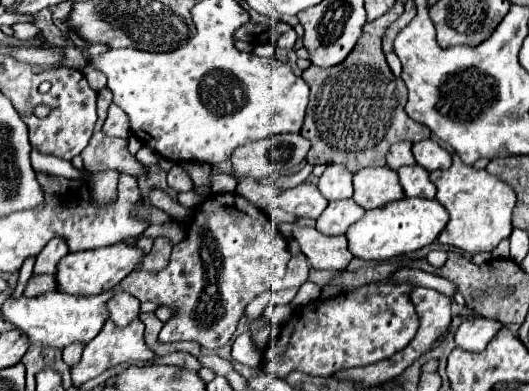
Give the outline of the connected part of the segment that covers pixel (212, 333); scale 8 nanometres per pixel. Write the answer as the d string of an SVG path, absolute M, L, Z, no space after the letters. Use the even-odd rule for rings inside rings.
M212 194L204 204L194 208L194 218L188 222L188 238L174 246L170 264L162 272L147 272L138 268L120 282L120 288L138 300L150 300L176 310L176 314L162 326L158 342L192 340L202 348L214 350L230 340L248 302L262 292L280 286L288 260L290 254L284 236L260 208L252 206L238 194Z

